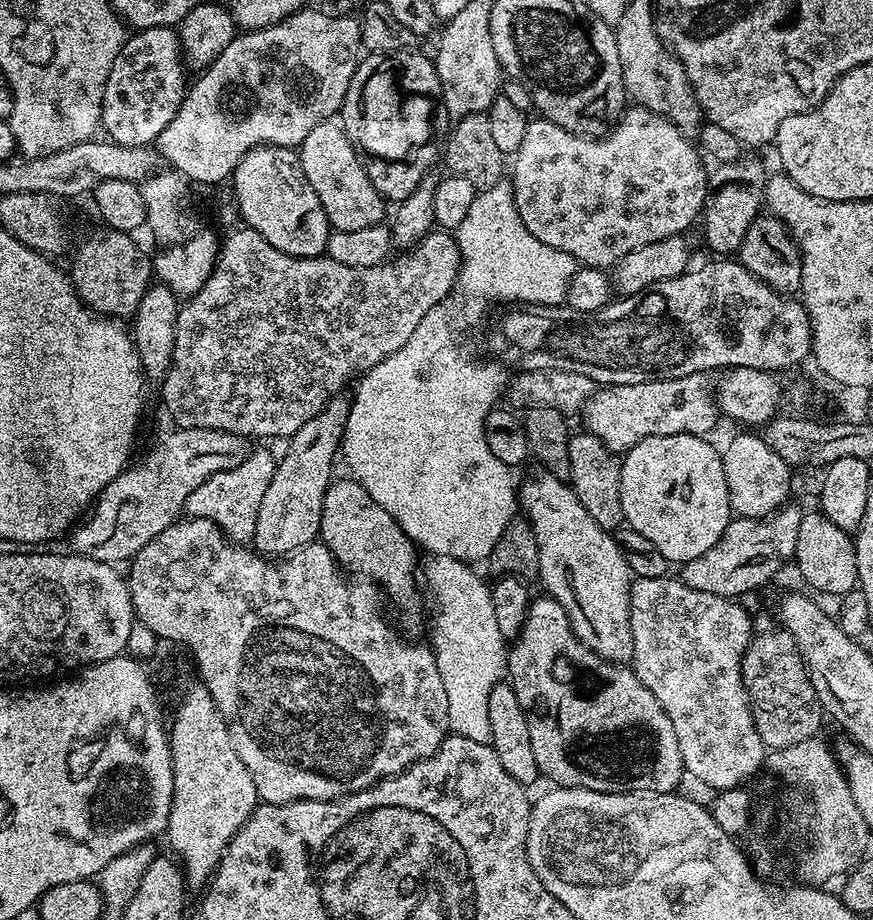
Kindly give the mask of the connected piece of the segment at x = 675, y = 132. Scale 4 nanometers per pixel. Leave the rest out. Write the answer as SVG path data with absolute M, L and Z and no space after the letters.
M639 106L629 107L621 115L620 119L616 121L612 131L608 135L599 138L579 136L543 118L529 119L526 126L526 135L522 137L522 146L518 146L518 150L514 153L513 160L516 161L513 164L511 161L510 164L512 197L516 202L518 214L526 226L526 230L530 234L534 234L534 238L538 238L546 246L550 246L559 252L570 254L581 265L589 268L611 269L622 258L626 258L626 254L638 250L638 246L650 246L650 242L658 242L662 238L670 238L671 236L687 233L687 228L696 219L698 221L701 219L702 213L705 211L705 200L709 192L710 172L709 169L704 169L706 160L702 155L701 149L695 143L692 145L688 140L691 139L681 132L680 129L674 127L666 118L662 118L658 114L654 114L650 110Z

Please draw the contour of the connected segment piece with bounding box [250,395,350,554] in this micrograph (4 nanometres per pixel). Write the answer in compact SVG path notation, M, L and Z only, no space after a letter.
M338 395L327 404L324 409L310 422L306 422L287 441L288 453L279 457L274 478L270 478L270 486L266 486L266 494L262 497L262 506L258 508L256 529L250 544L255 551L261 554L276 554L280 544L289 544L289 549L305 548L319 537L320 523L322 522L322 506L328 493L328 485L333 483L332 463L338 460L338 453L342 448L344 427L348 421L349 401L343 395Z

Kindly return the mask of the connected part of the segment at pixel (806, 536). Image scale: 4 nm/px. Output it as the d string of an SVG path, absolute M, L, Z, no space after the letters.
M805 511L802 526L798 526L798 546L794 564L800 567L800 576L812 588L820 592L829 592L833 598L845 596L857 587L856 545L849 533L842 531L830 518L819 511Z

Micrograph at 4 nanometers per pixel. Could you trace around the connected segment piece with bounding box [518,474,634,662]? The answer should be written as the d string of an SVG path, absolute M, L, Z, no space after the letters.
M539 475L529 484L521 483L518 488L519 507L531 524L540 547L539 583L544 583L543 591L557 600L562 610L566 610L572 629L583 644L594 650L594 654L613 662L631 661L634 638L630 630L630 590L634 577L628 569L624 552L617 544L615 535L609 529L598 526L598 522L586 514L586 506L578 502L576 491L571 486L553 476Z

